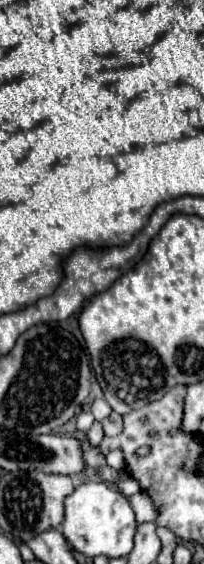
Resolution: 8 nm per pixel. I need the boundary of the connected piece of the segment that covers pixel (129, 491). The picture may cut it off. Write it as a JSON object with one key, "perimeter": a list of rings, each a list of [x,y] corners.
{"perimeter":[[[120,478],[118,482],[114,482],[114,488],[116,488],[118,492],[122,492],[126,498],[130,498],[130,496],[134,496],[134,494],[140,492],[138,484],[136,484],[134,480],[130,480],[130,478]]]}

